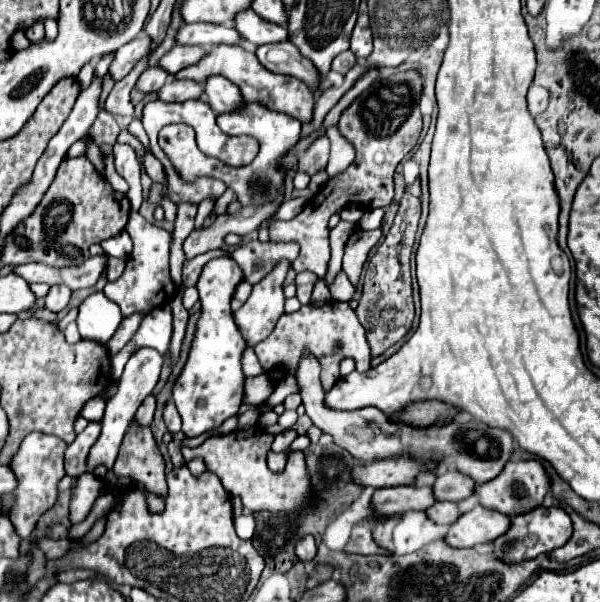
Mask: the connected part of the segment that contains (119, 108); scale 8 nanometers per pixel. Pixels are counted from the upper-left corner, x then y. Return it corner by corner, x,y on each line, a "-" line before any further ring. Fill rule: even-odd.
150,54
144,56
144,60
138,60
138,64
132,68
132,72
122,78
120,82
114,84
112,92
108,94
106,102
104,102
104,110
108,114
114,114
114,116
134,116
134,106
130,102
130,92
138,80
138,76
148,68
148,60
150,60

